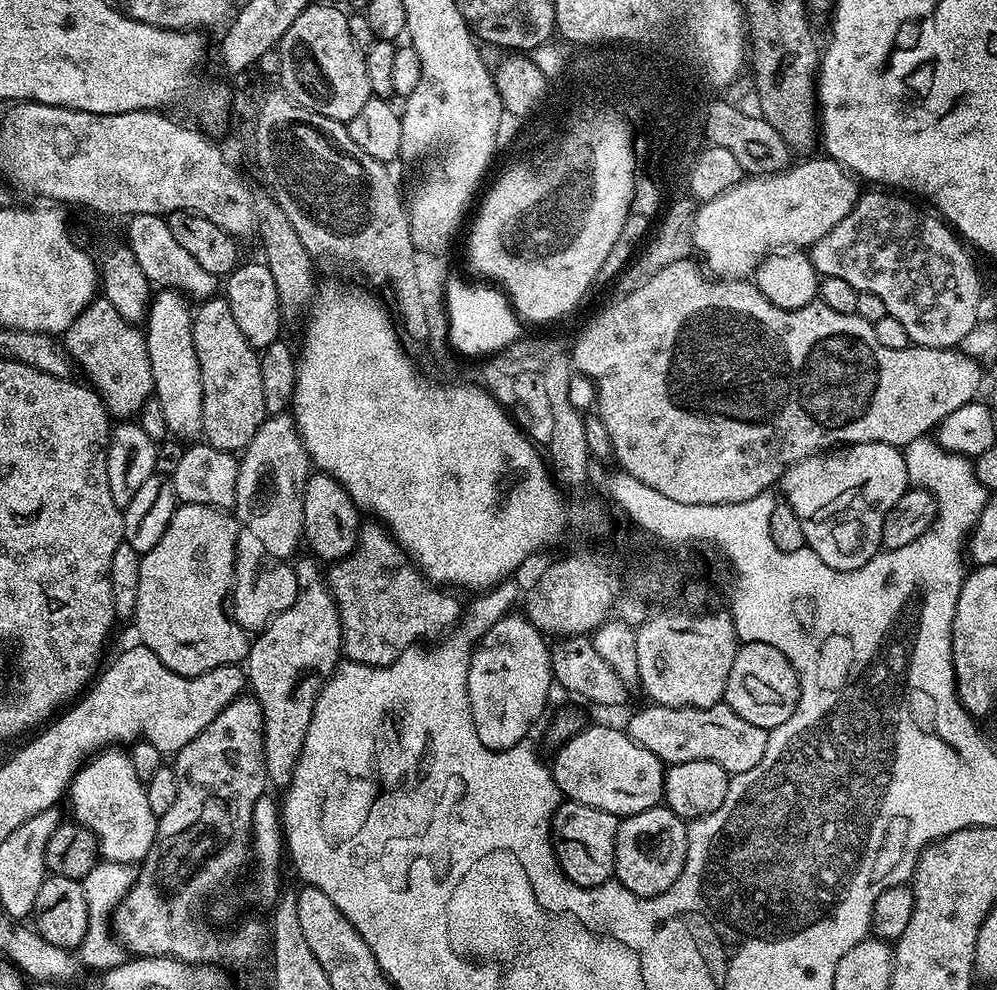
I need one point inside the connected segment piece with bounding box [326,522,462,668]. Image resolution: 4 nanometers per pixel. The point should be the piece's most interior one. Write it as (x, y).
(387, 605)

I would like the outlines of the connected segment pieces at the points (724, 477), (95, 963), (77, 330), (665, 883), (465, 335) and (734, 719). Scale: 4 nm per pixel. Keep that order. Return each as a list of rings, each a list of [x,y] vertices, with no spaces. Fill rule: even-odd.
[[[692,258],[666,266],[648,281],[628,290],[621,300],[606,305],[581,330],[576,345],[571,345],[570,348],[570,359],[575,371],[595,381],[594,408],[605,423],[607,433],[610,434],[615,462],[620,463],[619,467],[623,471],[638,478],[638,482],[644,482],[646,486],[666,494],[666,498],[674,498],[674,502],[682,502],[686,506],[746,502],[746,498],[754,498],[754,494],[762,494],[779,485],[780,477],[787,468],[799,460],[837,446],[850,444],[866,442],[882,442],[897,446],[909,444],[919,436],[928,436],[936,425],[942,422],[942,418],[946,418],[946,414],[954,414],[958,406],[969,404],[971,400],[981,395],[981,361],[973,360],[963,350],[915,346],[890,350],[890,346],[882,346],[882,342],[878,342],[878,334],[874,334],[874,324],[866,322],[856,314],[838,314],[838,310],[830,310],[830,306],[823,304],[819,298],[798,310],[782,310],[774,306],[774,302],[767,300],[751,279],[704,280],[704,276],[706,277],[705,269]]]
[[[105,859],[97,861],[94,869],[90,870],[81,880],[83,893],[86,896],[88,930],[86,938],[83,939],[78,949],[78,956],[87,969],[90,967],[107,970],[124,963],[126,950],[112,935],[111,916],[122,898],[132,889],[133,882],[136,880],[136,873],[137,869],[132,864]]]
[[[103,298],[90,301],[82,314],[78,314],[76,321],[71,324],[62,334],[62,343],[72,363],[77,369],[85,372],[87,383],[99,392],[104,400],[104,405],[108,407],[109,413],[116,418],[132,418],[140,413],[142,406],[153,395],[152,371],[150,370],[150,354],[144,341],[144,333],[133,321],[124,320],[114,306]]]
[[[657,806],[625,816],[616,835],[615,879],[636,896],[657,896],[674,886],[678,874],[682,874],[687,853],[688,824],[670,809]]]
[[[456,272],[445,281],[446,312],[449,320],[449,345],[464,356],[484,358],[516,343],[523,337],[523,321],[515,313],[503,289],[488,282],[470,282]]]
[[[721,702],[709,708],[671,708],[649,703],[648,708],[640,708],[628,720],[628,737],[638,746],[646,746],[665,765],[678,762],[698,762],[709,760],[718,762],[729,774],[754,770],[766,754],[769,729],[753,726],[746,718],[738,718],[734,710]]]

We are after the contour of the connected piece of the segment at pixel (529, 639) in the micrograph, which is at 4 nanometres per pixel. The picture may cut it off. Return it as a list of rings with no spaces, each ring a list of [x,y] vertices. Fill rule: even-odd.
[[[509,614],[494,622],[494,626],[480,637],[468,660],[468,697],[474,728],[478,730],[478,738],[482,738],[482,746],[494,750],[506,750],[529,735],[528,731],[548,704],[548,691],[554,688],[549,641],[528,621],[527,615],[516,615]]]

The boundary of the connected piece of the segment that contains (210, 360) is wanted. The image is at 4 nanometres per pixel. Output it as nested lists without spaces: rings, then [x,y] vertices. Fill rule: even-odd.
[[[223,295],[201,300],[192,314],[194,350],[202,370],[203,439],[218,450],[243,453],[250,438],[258,434],[258,426],[266,419],[262,398],[260,352],[250,346],[246,334],[238,330],[238,322]]]

